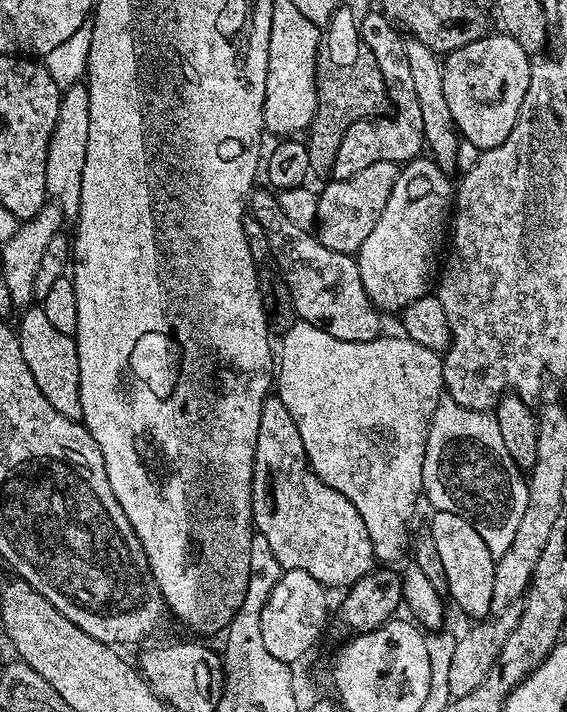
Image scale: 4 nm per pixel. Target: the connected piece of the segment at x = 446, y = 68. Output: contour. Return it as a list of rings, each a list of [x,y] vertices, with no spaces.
[[[489,34],[480,40],[470,42],[466,46],[456,48],[443,57],[442,87],[445,91],[446,101],[449,102],[450,111],[454,116],[456,128],[463,139],[481,150],[487,150],[506,142],[510,130],[520,113],[522,98],[526,98],[527,83],[531,76],[531,63],[529,53],[514,42],[506,34]]]

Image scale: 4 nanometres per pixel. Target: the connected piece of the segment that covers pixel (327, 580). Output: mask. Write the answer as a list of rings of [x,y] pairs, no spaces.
[[[278,398],[265,399],[264,409],[260,415],[260,425],[256,433],[256,457],[252,463],[252,522],[255,531],[259,535],[266,538],[266,542],[270,542],[270,550],[274,550],[274,558],[279,562],[281,569],[284,570],[306,570],[306,574],[310,574],[314,578],[318,578],[318,582],[323,584],[325,589],[340,588],[347,589],[354,582],[358,582],[366,573],[373,571],[374,553],[372,550],[372,539],[366,530],[366,522],[362,522],[362,514],[358,514],[356,507],[342,494],[338,494],[330,486],[326,486],[316,477],[312,471],[306,450],[302,446],[302,434],[298,434],[298,426],[294,422],[294,418],[290,418],[290,414],[286,410],[286,406]]]

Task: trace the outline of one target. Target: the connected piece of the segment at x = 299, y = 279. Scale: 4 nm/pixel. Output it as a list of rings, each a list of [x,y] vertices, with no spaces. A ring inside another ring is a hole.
[[[257,187],[250,197],[250,214],[261,224],[270,242],[271,263],[290,286],[292,306],[299,319],[318,326],[325,336],[342,342],[366,342],[381,335],[381,313],[370,302],[355,255],[322,246],[309,229],[294,226],[282,211],[279,195]]]

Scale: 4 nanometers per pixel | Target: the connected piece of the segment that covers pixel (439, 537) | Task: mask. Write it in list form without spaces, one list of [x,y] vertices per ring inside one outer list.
[[[435,511],[432,516],[428,535],[437,547],[438,558],[446,572],[449,598],[454,600],[460,611],[474,618],[473,620],[485,619],[493,600],[496,599],[496,558],[490,554],[486,542],[468,519],[450,511]]]

